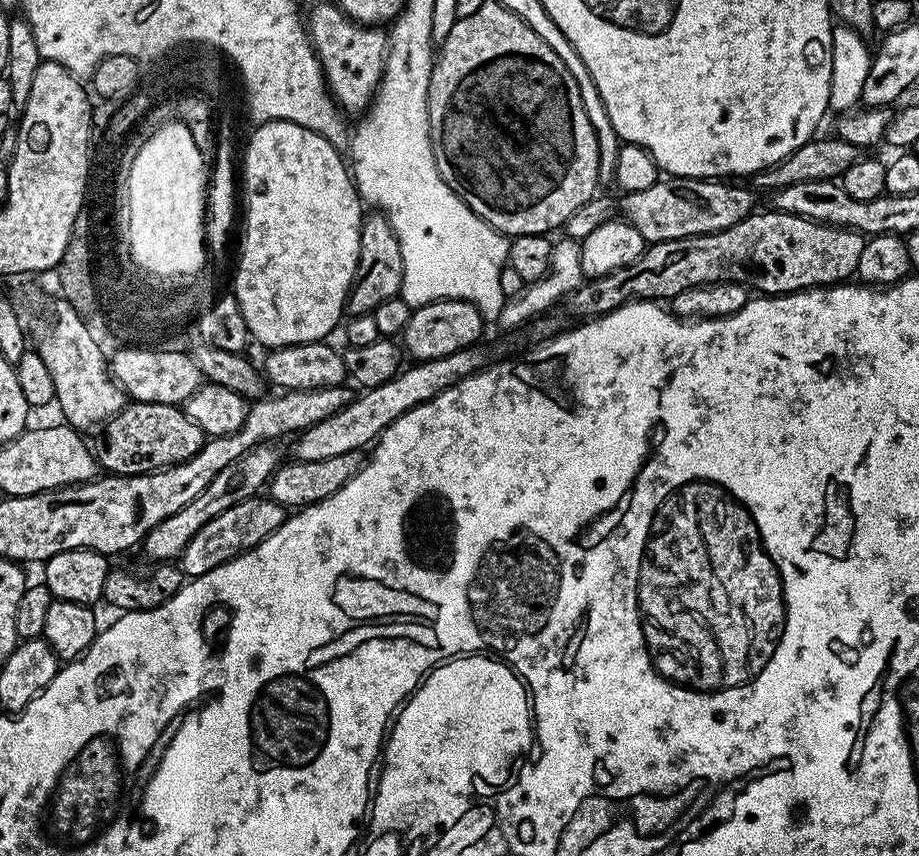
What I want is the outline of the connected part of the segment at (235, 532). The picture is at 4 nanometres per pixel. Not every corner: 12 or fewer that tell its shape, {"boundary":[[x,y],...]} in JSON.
{"boundary":[[252,496],[210,518],[178,558],[188,578],[258,547],[286,509]]}

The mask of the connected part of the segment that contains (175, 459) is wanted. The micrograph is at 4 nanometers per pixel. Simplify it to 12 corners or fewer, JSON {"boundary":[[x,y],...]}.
{"boundary":[[125,403],[94,440],[113,476],[194,458],[202,426],[175,404]]}

